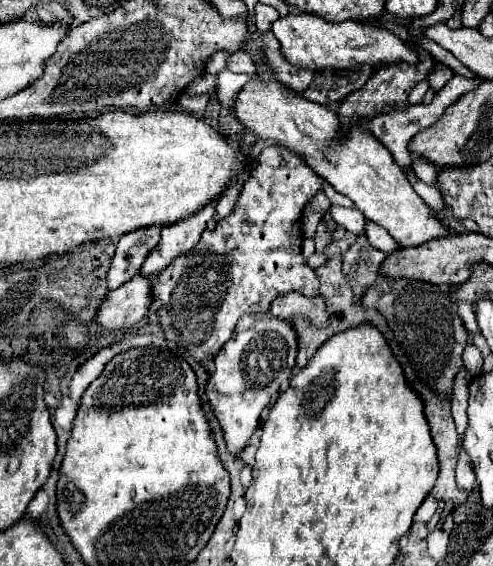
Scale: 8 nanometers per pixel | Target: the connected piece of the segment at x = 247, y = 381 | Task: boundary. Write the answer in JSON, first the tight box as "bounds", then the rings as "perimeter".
{"bounds":[206,316,298,454],"perimeter":[[[244,316],[236,324],[232,340],[216,354],[216,368],[206,386],[206,398],[212,404],[226,436],[228,450],[236,454],[244,450],[246,442],[260,424],[262,410],[278,396],[282,384],[288,386],[296,360],[298,344],[292,324],[276,320],[274,316]]]}

